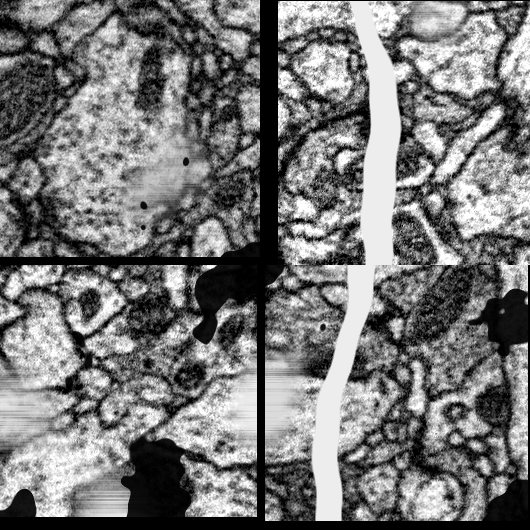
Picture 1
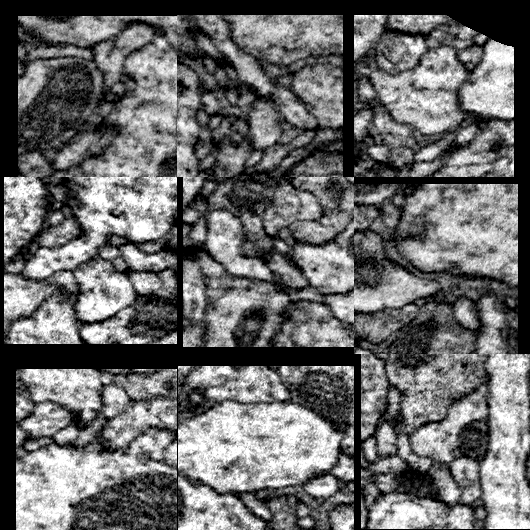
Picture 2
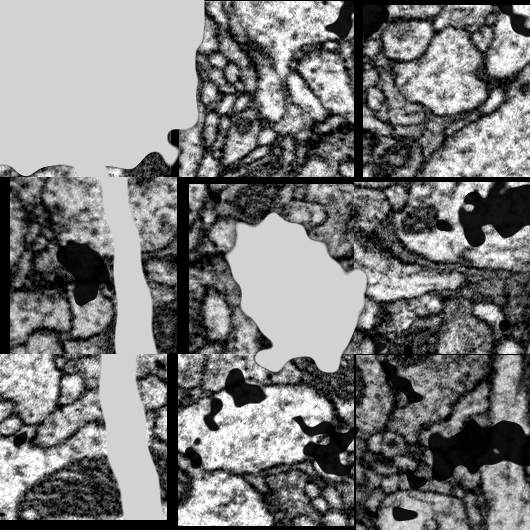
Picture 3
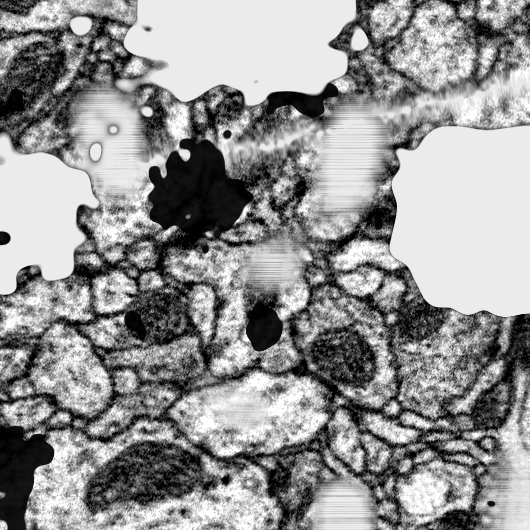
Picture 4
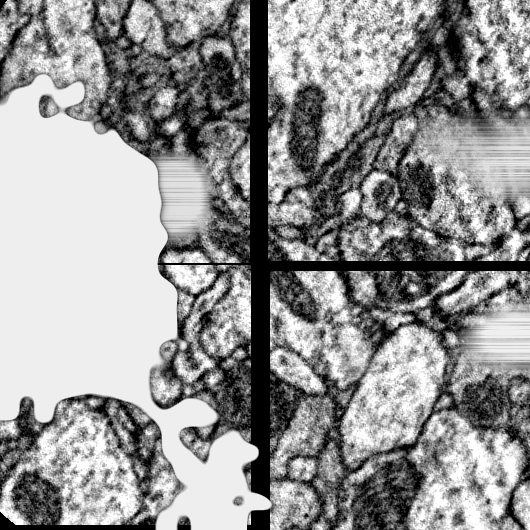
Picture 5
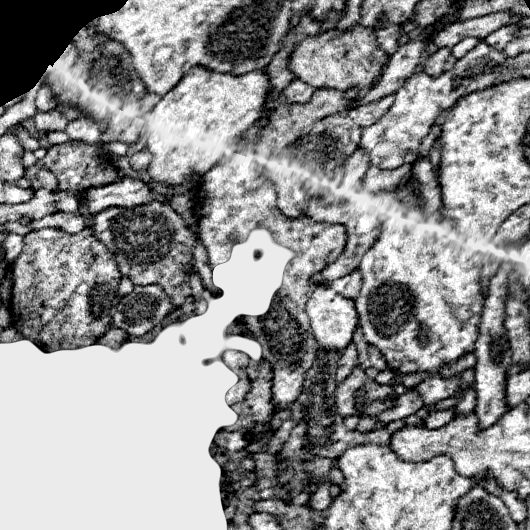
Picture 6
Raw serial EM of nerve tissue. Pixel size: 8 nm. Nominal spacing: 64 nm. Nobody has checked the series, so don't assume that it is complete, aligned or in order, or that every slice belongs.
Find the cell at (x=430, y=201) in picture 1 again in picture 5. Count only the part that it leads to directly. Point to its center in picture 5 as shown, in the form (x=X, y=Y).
(x=244, y=112)

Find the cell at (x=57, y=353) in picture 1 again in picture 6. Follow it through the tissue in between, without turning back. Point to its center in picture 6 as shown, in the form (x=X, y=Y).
(x=330, y=57)

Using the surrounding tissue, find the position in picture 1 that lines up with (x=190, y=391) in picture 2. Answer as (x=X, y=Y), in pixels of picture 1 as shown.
(x=183, y=370)

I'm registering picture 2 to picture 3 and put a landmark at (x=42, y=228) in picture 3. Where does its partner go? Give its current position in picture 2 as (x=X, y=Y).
(x=61, y=206)

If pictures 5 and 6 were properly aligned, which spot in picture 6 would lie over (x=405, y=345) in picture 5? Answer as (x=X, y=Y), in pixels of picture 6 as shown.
(x=174, y=174)

